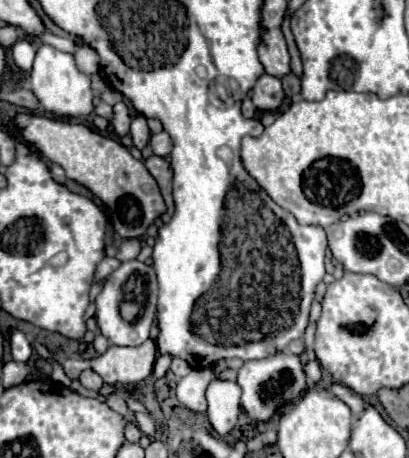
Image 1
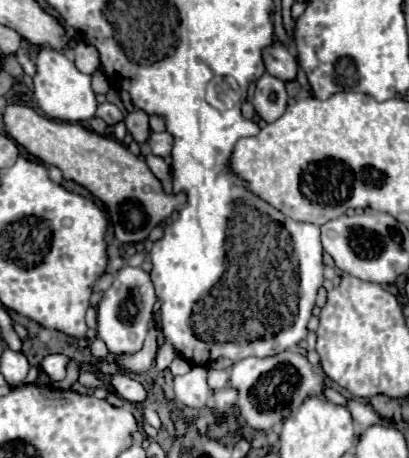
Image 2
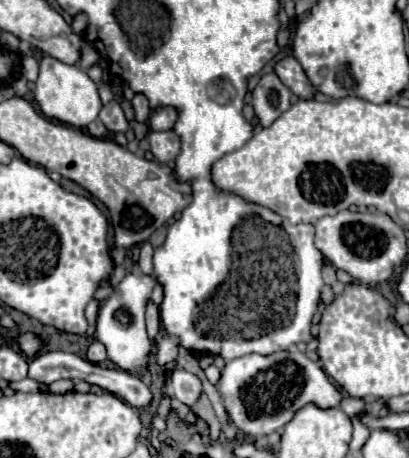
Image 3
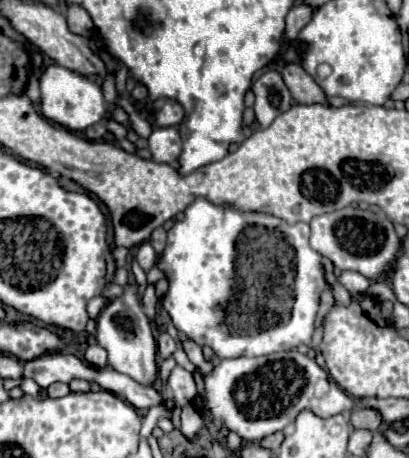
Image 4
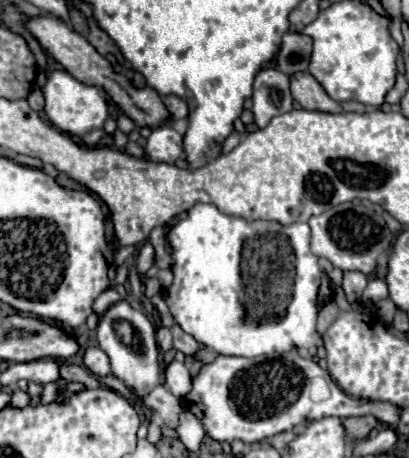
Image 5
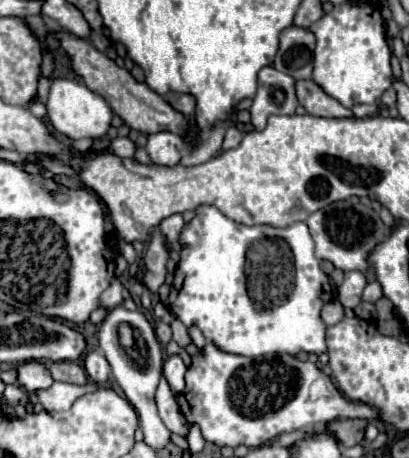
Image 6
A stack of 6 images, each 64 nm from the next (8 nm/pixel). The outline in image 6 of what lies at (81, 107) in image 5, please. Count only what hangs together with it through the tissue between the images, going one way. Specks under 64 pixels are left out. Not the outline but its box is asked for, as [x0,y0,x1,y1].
[46,78,112,140]

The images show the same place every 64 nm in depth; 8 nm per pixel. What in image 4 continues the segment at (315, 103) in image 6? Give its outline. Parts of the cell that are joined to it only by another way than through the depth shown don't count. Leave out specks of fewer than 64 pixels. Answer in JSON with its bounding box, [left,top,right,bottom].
[280,62,326,104]

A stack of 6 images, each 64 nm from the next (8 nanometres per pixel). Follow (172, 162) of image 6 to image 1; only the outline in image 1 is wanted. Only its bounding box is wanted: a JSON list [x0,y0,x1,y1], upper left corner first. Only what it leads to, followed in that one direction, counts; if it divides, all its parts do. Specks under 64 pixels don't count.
[150,132,172,156]

